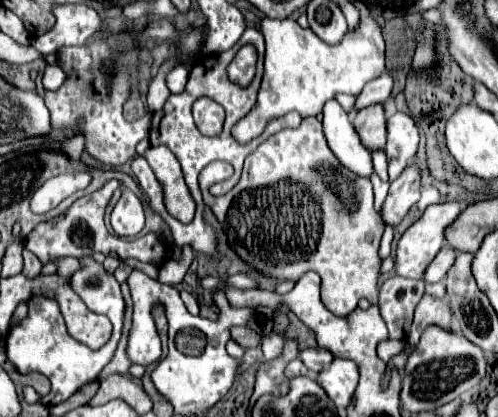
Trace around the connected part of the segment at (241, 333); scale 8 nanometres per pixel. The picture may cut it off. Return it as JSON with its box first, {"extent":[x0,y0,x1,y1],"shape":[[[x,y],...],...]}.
{"extent":[231,326,261,348],"shape":[[[235,326],[231,328],[231,339],[243,348],[258,345],[258,341],[260,341],[258,337],[261,337],[261,335],[248,326]]]}

